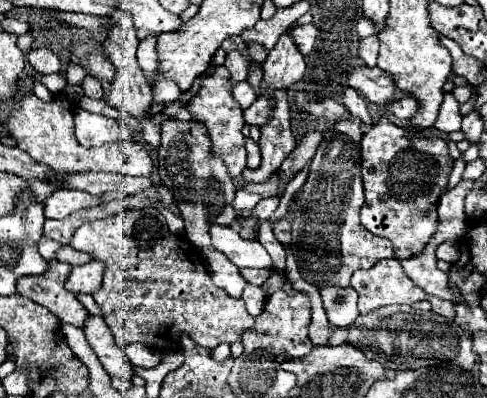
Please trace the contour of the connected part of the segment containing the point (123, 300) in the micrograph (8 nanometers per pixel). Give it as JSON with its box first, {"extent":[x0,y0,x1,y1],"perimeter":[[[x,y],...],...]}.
{"extent":[69,208,253,350],"perimeter":[[[153,208],[141,212],[125,212],[115,214],[105,220],[85,222],[75,234],[69,244],[75,250],[91,254],[93,260],[105,262],[105,276],[103,286],[95,292],[95,300],[103,310],[103,318],[107,326],[113,330],[117,344],[127,348],[129,344],[143,344],[153,350],[179,350],[181,336],[187,334],[193,342],[203,348],[215,348],[223,342],[233,344],[241,342],[241,334],[253,328],[253,316],[247,314],[245,304],[241,298],[231,298],[225,290],[217,288],[211,282],[211,276],[201,260],[195,254],[193,244],[189,244],[183,236],[173,236],[163,220],[161,214],[155,214]]]}

